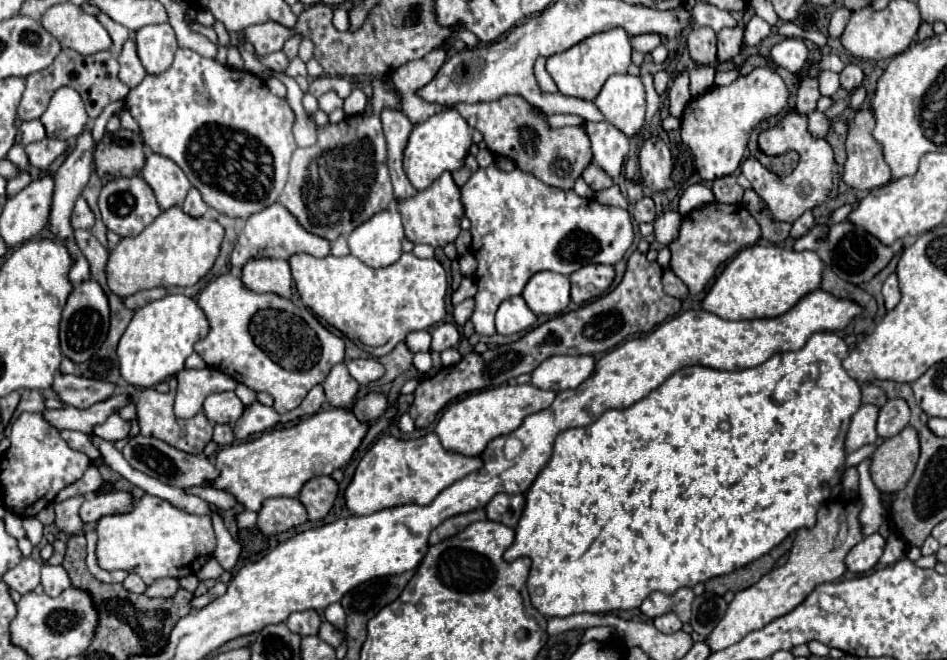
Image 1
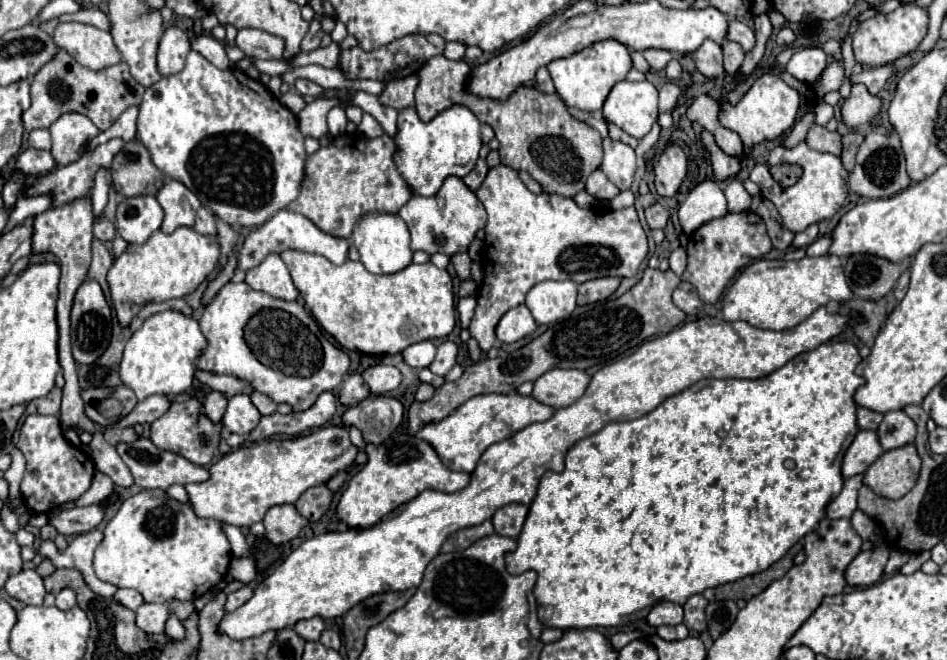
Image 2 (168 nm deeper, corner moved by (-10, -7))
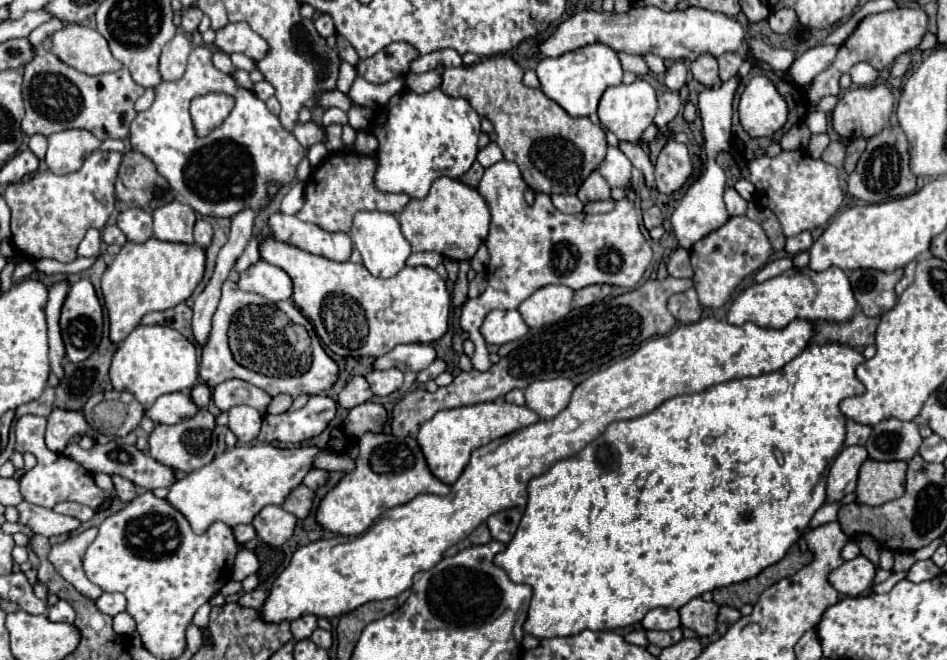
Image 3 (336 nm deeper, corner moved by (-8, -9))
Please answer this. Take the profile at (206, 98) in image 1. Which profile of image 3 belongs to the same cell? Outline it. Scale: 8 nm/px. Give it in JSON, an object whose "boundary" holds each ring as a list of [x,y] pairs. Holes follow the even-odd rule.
{"boundary":[[[205,46],[193,48],[187,70],[183,78],[175,82],[161,82],[155,88],[155,100],[149,110],[139,112],[137,118],[131,122],[131,132],[129,132],[129,142],[133,150],[139,150],[145,154],[157,168],[157,172],[169,182],[169,186],[185,198],[185,202],[199,214],[203,216],[219,216],[219,218],[233,218],[245,208],[251,210],[263,210],[269,206],[271,196],[269,196],[269,186],[285,188],[293,182],[295,178],[295,168],[305,156],[305,148],[297,142],[297,138],[285,130],[275,114],[271,114],[261,98],[257,98],[251,90],[245,90],[237,86],[233,76],[223,74],[217,70],[211,62],[211,50]],[[211,92],[221,92],[231,98],[235,98],[235,106],[229,112],[229,116],[223,120],[221,126],[211,130],[207,136],[197,136],[195,126],[189,114],[189,104],[195,96],[211,94]]]}

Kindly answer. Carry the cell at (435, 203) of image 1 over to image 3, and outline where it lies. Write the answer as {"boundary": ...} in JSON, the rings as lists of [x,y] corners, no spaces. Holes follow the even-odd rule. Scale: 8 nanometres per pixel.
{"boundary":[[[447,176],[437,178],[433,182],[427,198],[413,198],[399,214],[403,236],[409,240],[413,252],[433,250],[451,260],[471,260],[479,244],[487,238],[489,220],[491,214],[483,196],[475,188],[463,184],[461,180],[453,180]]]}

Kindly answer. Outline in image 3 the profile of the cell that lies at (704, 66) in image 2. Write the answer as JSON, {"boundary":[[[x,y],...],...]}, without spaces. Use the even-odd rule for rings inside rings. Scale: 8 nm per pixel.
{"boundary":[[[701,54],[695,62],[691,62],[691,74],[695,80],[699,80],[703,86],[709,86],[709,88],[715,88],[721,84],[717,58],[711,54]]]}

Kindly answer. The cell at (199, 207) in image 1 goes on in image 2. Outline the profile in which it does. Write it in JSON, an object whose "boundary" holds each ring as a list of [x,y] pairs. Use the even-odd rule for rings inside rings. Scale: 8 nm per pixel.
{"boundary":[[[199,208],[199,210],[197,210],[197,218],[195,218],[193,230],[199,232],[199,234],[207,234],[207,236],[217,234],[217,228],[215,228],[215,216],[213,216],[209,210]]]}

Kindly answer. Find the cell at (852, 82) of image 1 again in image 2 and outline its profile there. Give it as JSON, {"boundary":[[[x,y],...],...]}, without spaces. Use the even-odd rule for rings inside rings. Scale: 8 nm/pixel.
{"boundary":[[[853,84],[849,98],[841,106],[841,120],[847,128],[857,130],[865,124],[871,124],[881,112],[881,98],[869,94],[865,84]]]}

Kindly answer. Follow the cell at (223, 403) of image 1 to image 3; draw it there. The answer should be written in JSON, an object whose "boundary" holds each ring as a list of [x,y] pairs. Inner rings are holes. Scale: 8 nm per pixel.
{"boundary":[[[233,406],[229,410],[229,430],[237,436],[241,444],[249,444],[257,438],[261,430],[263,416],[251,406]]]}

